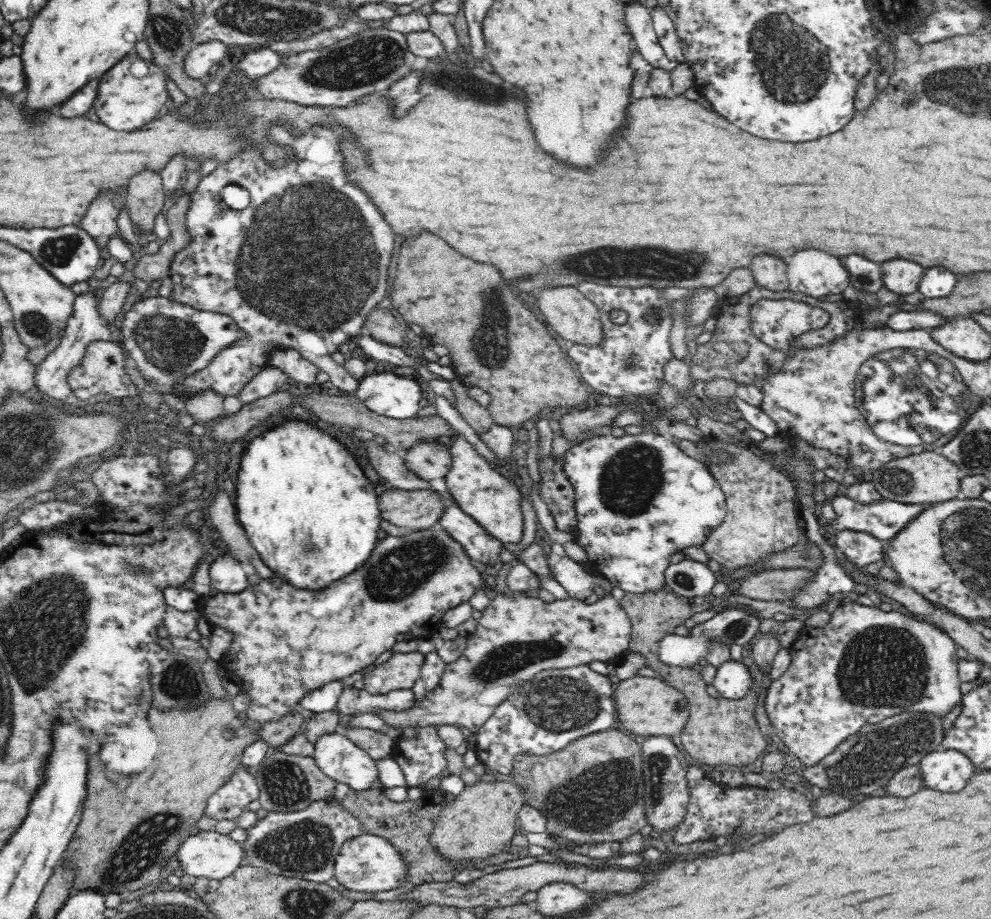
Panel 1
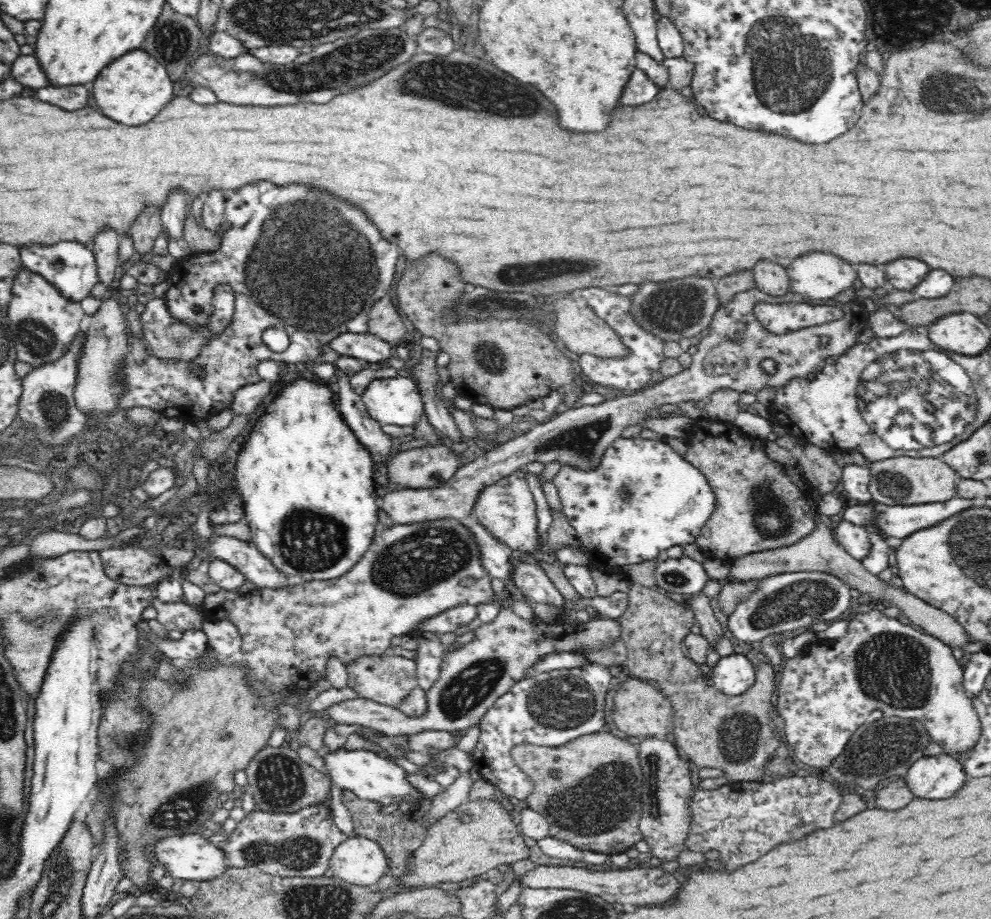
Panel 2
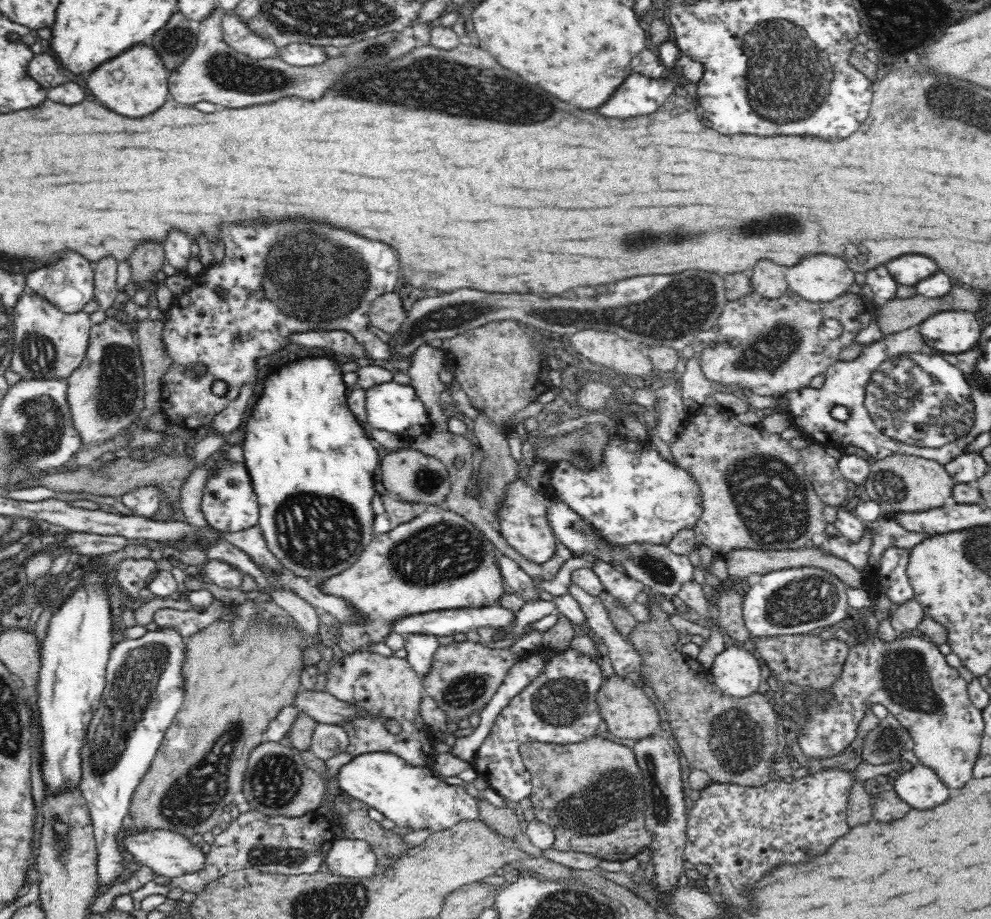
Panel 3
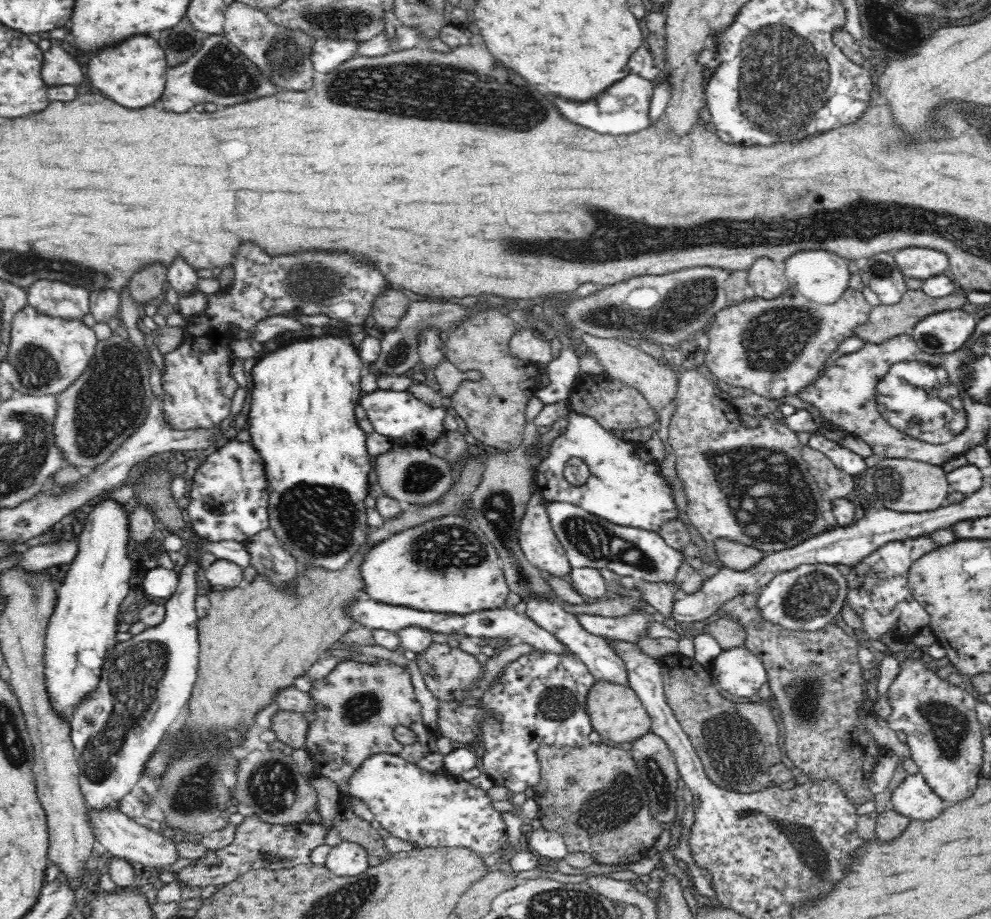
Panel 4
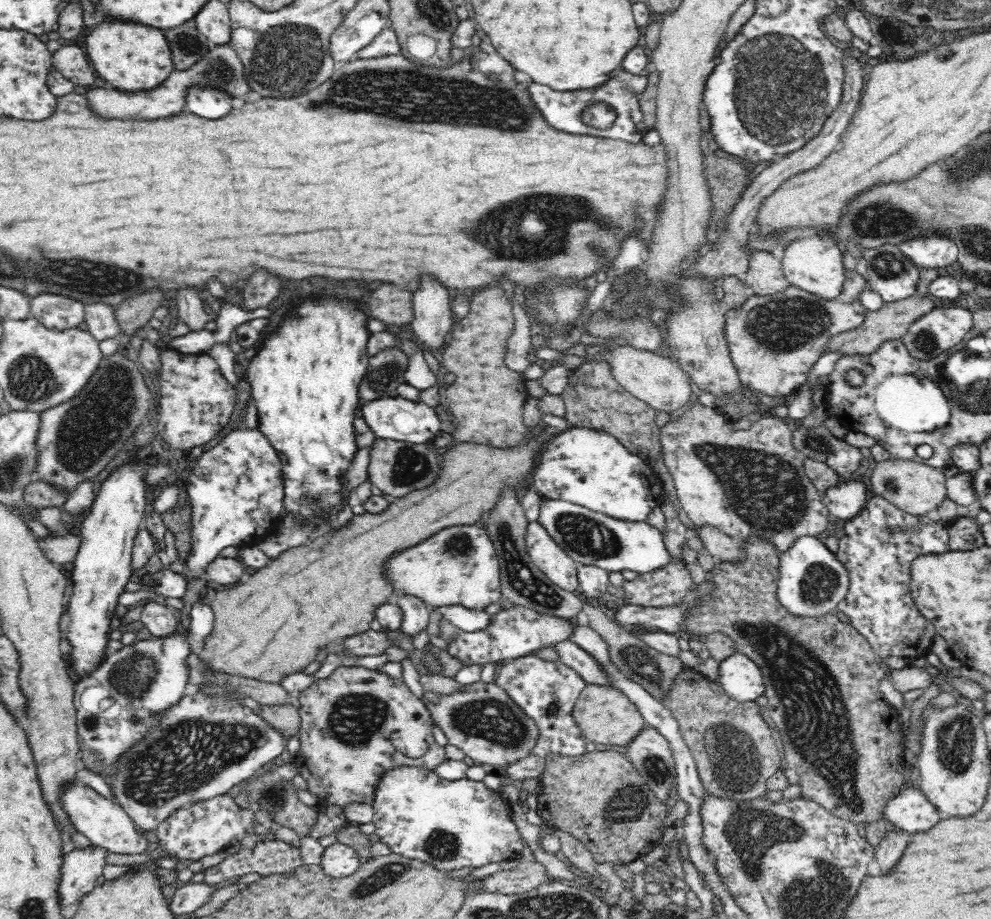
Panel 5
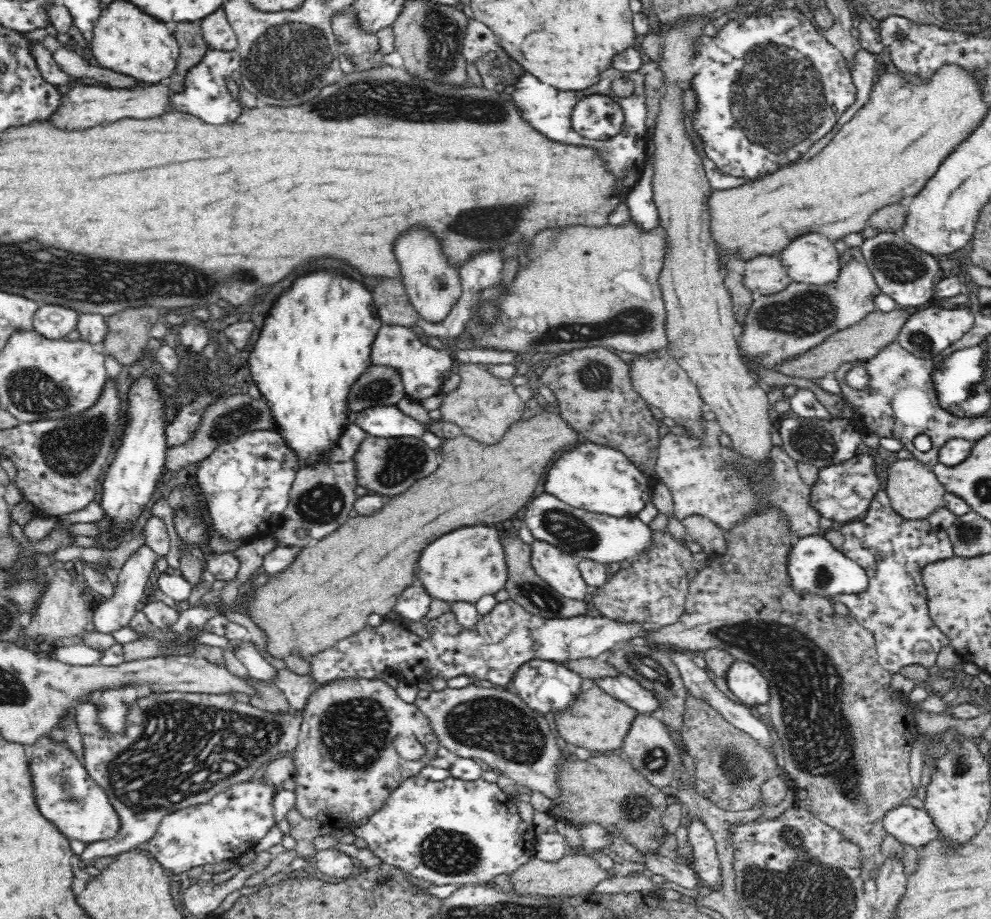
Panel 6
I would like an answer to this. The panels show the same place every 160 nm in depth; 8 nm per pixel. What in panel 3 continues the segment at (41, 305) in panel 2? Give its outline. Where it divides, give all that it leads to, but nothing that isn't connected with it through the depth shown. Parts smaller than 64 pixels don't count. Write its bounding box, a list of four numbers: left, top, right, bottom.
[8,291,93,380]

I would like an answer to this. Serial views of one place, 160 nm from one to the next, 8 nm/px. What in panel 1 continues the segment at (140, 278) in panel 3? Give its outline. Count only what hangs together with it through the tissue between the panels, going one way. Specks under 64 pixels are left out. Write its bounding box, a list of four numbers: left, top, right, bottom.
[126,170,163,234]

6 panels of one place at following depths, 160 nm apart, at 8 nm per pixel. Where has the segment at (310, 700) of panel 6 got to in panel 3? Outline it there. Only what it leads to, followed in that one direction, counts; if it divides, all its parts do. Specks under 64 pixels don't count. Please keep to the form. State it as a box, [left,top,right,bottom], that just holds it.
[326,651,436,767]

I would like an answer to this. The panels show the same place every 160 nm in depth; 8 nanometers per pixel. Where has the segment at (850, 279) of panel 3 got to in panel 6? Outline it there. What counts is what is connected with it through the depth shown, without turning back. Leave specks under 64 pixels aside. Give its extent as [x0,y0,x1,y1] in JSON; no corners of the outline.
[778,232,840,285]

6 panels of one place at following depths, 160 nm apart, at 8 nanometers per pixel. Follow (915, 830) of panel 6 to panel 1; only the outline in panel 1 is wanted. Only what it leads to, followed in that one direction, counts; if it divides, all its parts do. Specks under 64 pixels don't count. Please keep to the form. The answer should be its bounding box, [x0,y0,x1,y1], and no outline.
[918,749,974,792]

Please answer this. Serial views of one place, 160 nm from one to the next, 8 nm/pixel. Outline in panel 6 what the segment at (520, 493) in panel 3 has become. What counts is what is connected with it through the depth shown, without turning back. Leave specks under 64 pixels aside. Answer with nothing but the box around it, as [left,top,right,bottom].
[531,540,588,601]

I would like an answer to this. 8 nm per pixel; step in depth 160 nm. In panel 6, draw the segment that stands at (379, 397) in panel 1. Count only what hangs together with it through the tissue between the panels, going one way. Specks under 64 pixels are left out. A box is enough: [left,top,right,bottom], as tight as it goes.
[350,405,426,438]

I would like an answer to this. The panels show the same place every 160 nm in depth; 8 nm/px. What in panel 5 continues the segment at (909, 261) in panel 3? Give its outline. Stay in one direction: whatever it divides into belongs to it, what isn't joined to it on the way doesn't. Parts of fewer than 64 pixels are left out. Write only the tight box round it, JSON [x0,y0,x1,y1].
[899,236,958,269]

